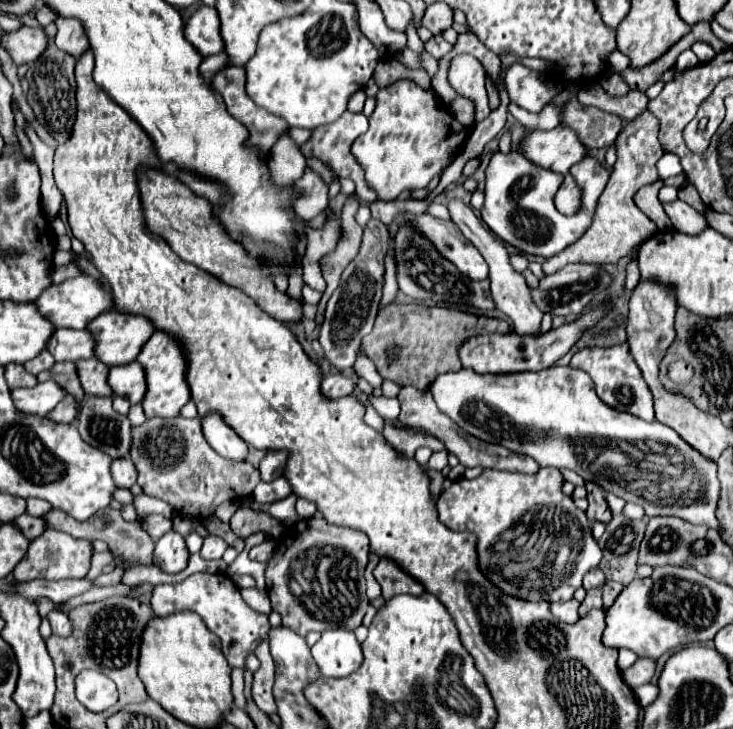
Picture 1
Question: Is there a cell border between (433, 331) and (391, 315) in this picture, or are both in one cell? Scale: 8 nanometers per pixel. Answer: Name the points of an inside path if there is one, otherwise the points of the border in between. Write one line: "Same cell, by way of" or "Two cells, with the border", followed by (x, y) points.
Same cell, by way of (414, 320)

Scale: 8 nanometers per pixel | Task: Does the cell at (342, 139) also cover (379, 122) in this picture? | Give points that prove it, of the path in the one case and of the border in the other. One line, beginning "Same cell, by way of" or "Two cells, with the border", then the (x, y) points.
Two cells, with the border (369, 118), (368, 131), (359, 138), (356, 138), (356, 141), (352, 144), (351, 153), (365, 172), (365, 181), (376, 192), (377, 199)

